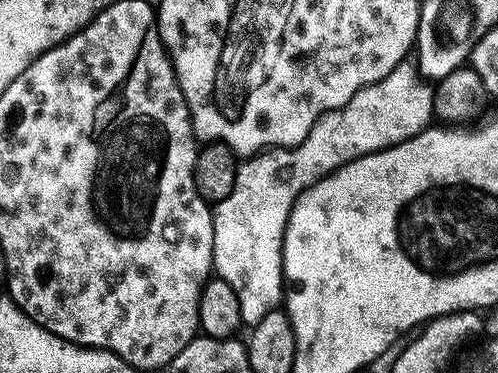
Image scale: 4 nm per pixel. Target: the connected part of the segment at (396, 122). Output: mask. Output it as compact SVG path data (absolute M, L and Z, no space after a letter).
M411 60L400 62L390 75L373 85L365 85L341 107L329 109L314 123L312 130L300 143L291 147L277 147L256 154L239 162L234 191L226 199L215 202L212 209L212 226L214 227L214 251L212 263L217 278L230 287L234 287L234 295L238 295L238 303L242 311L242 322L245 326L254 327L262 323L266 315L277 312L281 308L282 298L286 293L286 282L282 272L284 267L284 228L288 222L294 203L300 193L306 191L314 183L318 183L326 175L330 175L347 161L365 157L371 153L380 153L391 145L401 145L412 137L417 137L423 129L429 128L433 120L432 94L433 86L418 72Z

